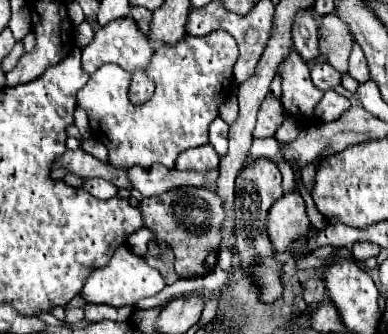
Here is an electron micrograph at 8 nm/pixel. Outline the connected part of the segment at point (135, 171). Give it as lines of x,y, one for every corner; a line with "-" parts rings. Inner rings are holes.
153,164
149,168
141,168
135,166
131,170
127,170
129,180
133,182
133,188
137,188
143,196
159,196
171,188
181,188
181,186
213,186
217,176
219,176
219,168
215,170
207,170
203,172
195,172
195,170
169,170
165,166

